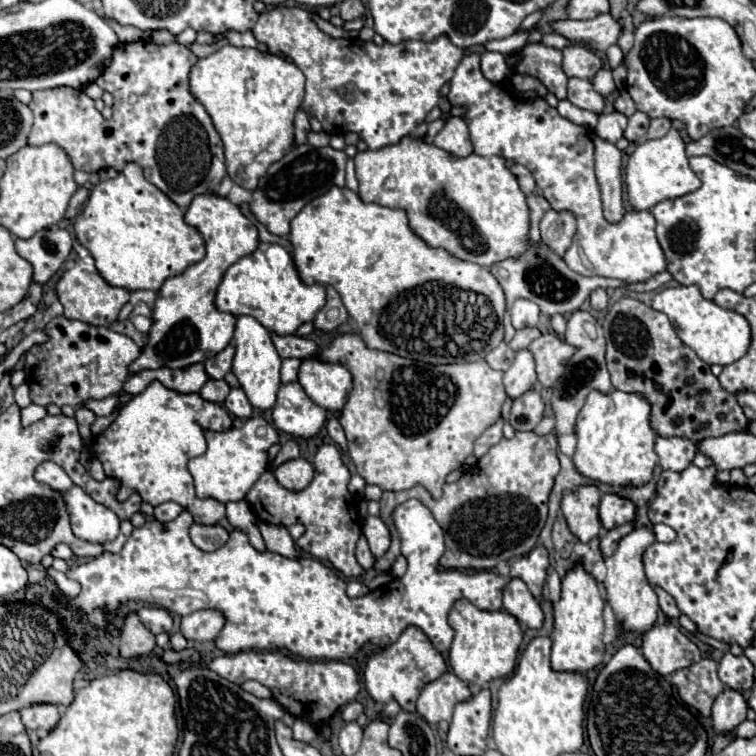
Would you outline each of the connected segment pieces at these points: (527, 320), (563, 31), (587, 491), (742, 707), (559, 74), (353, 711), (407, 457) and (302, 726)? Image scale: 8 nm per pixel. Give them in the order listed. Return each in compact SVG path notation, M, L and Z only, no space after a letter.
M516 300L512 310L510 310L510 318L512 318L512 326L516 330L520 328L532 328L538 324L538 318L540 318L540 308L530 302L530 300Z
M600 14L592 20L556 20L550 24L550 28L568 40L576 40L578 44L600 52L616 44L620 36L620 22L610 14Z
M580 486L578 496L566 494L562 498L560 510L566 518L568 530L580 542L590 542L602 530L602 524L598 520L598 504L600 504L600 492L596 486Z
M724 690L714 706L712 706L712 728L716 734L732 734L736 730L736 726L740 722L746 720L746 710L748 710L748 704L744 700L744 696L740 692L734 692L734 690Z
M528 44L522 52L522 60L516 70L520 74L536 76L544 82L544 86L558 98L566 98L566 80L568 76L562 72L562 52L556 48L546 48L544 44Z
M354 700L354 702L350 702L350 704L346 704L346 706L342 708L340 716L342 716L346 722L352 722L352 720L356 720L356 718L360 716L360 712L362 712L362 704Z
M358 334L336 336L334 342L318 354L318 360L340 362L354 378L350 402L346 402L340 412L340 424L346 434L348 454L358 474L366 484L376 484L382 490L398 492L420 484L438 500L446 476L460 468L472 454L474 440L500 418L500 408L506 400L502 372L490 368L484 360L446 366L420 364L390 352L370 350Z
M296 718L292 734L294 734L296 740L302 740L306 744L314 744L314 740L318 738L318 732L314 730L314 726L310 726L304 718Z

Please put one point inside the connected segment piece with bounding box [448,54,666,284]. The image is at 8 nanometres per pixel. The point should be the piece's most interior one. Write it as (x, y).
(558, 153)

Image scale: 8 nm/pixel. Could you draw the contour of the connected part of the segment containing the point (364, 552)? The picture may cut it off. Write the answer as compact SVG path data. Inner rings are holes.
M364 534L360 536L360 540L358 540L358 544L356 544L356 560L358 560L358 564L360 564L364 570L368 570L368 568L374 566L374 556L372 556L372 552L370 552L370 548L368 548L368 542L366 542Z

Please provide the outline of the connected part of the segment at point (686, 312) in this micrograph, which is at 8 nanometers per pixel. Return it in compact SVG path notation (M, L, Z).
M670 286L658 292L652 298L652 308L658 312L664 312L668 320L682 330L682 336L678 336L688 348L692 348L698 358L706 364L732 364L740 360L750 346L750 324L744 316L732 310L724 310L716 306L712 300L706 300L698 288L694 286Z

